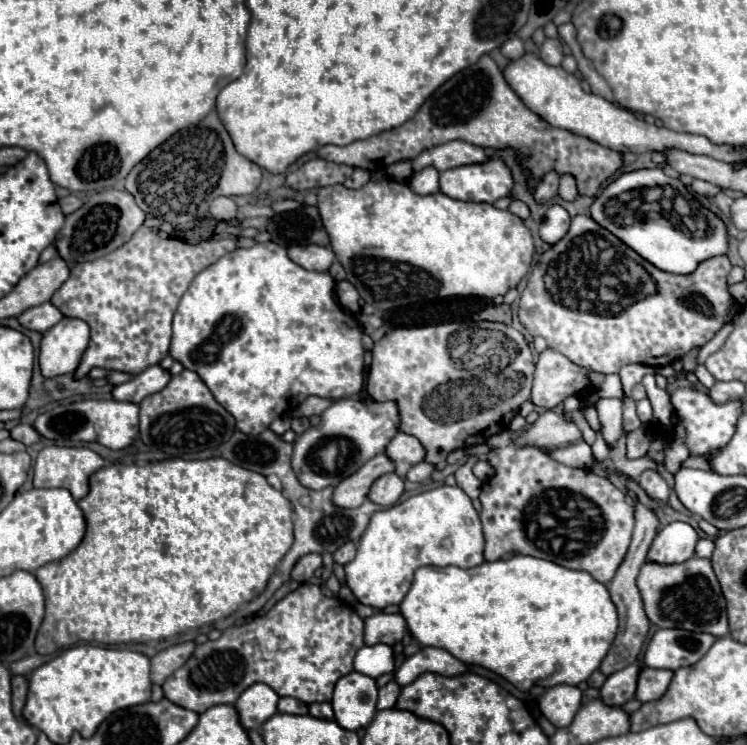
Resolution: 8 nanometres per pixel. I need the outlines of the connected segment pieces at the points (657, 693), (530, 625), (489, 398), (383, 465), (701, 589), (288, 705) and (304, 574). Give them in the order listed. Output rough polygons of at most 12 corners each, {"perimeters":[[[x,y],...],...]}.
{"perimeters":[[[644,667],[638,677],[636,699],[660,699],[672,671]],[[514,555],[420,567],[424,647],[520,691],[586,681],[618,631],[606,585]],[[504,323],[398,327],[366,381],[438,469],[508,429],[532,351]],[[386,453],[372,457],[334,489],[334,505],[366,501],[372,483],[396,465]],[[708,559],[646,561],[636,585],[658,627],[728,635]],[[282,697],[278,703],[280,713],[306,715],[308,705]],[[306,555],[294,567],[292,579],[304,583],[322,567],[320,555]]]}

